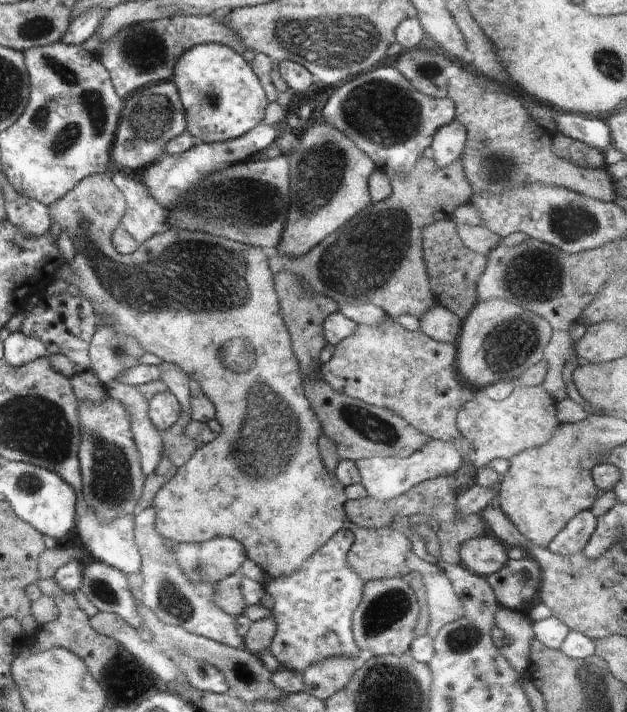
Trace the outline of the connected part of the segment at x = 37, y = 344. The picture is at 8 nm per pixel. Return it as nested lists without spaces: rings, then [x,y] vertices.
[[[10,333],[3,342],[3,359],[13,367],[31,363],[33,360],[46,357],[45,346],[38,339]]]

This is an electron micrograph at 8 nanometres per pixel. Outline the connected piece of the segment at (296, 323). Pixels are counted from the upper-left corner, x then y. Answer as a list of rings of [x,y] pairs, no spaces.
[[[282,274],[276,280],[276,294],[278,294],[278,300],[280,300],[280,314],[286,322],[294,356],[298,358],[302,372],[312,372],[314,368],[318,370],[321,366],[318,362],[320,351],[327,344],[327,340],[323,337],[322,322],[332,312],[338,310],[338,304],[332,298],[326,298],[326,296],[302,298],[302,288],[298,286],[298,282],[290,274]]]

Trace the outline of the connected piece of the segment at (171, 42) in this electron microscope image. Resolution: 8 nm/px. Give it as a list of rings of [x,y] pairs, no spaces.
[[[180,14],[170,18],[158,19],[154,22],[150,21],[129,26],[126,30],[120,31],[108,43],[100,44],[96,52],[98,53],[99,61],[106,67],[110,75],[116,94],[124,100],[138,89],[171,80],[175,64],[179,61],[182,54],[192,49],[193,46],[202,43],[220,43],[229,46],[230,49],[234,49],[240,54],[246,51],[241,39],[221,22],[221,16],[214,16],[214,14],[202,16]]]

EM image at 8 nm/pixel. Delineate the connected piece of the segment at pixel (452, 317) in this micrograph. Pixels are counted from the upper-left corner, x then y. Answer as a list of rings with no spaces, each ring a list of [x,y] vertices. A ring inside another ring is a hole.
[[[434,308],[430,310],[422,320],[420,320],[420,330],[426,332],[426,336],[440,340],[440,342],[450,342],[454,344],[460,332],[460,320],[456,314],[452,314],[446,308]]]

